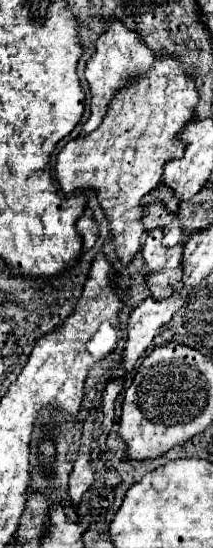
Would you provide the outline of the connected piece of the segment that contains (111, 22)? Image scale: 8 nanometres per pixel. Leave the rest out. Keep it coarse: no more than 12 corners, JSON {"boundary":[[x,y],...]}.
{"boundary":[[115,17],[85,67],[91,115],[99,127],[107,101],[153,57],[143,37]]}

